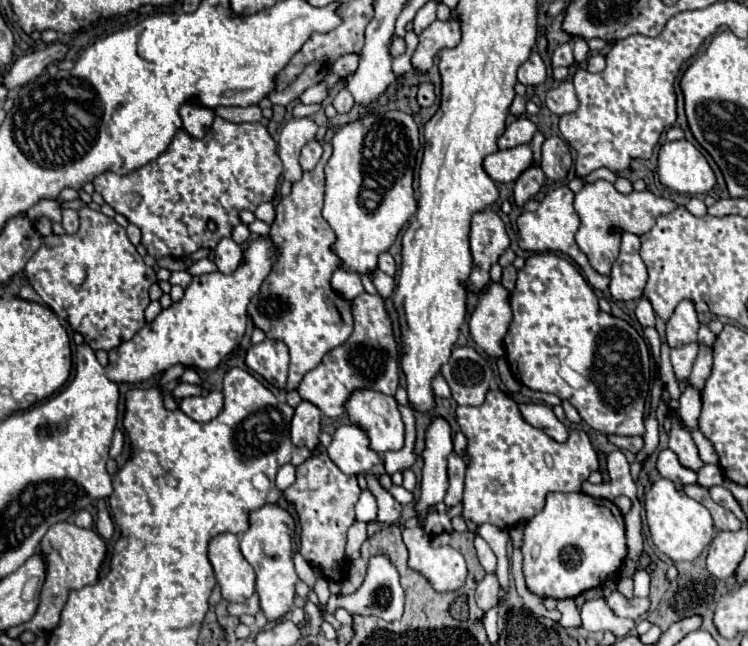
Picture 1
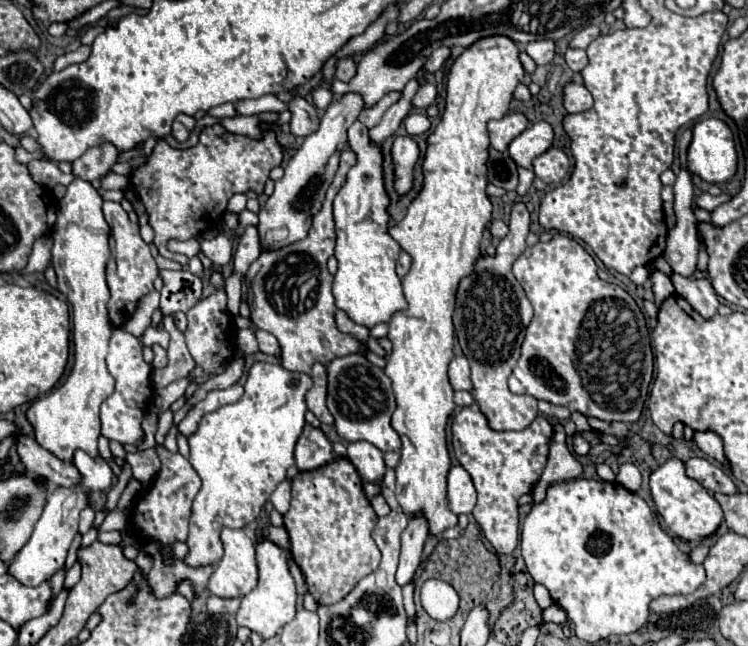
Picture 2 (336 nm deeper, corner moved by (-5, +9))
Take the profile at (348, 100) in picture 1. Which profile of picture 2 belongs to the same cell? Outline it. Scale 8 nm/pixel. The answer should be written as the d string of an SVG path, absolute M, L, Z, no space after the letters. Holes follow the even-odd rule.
M344 56L344 58L338 58L336 60L336 78L338 80L342 80L342 82L348 82L348 80L352 80L354 78L354 74L356 74L356 62L354 62L354 58L352 56Z

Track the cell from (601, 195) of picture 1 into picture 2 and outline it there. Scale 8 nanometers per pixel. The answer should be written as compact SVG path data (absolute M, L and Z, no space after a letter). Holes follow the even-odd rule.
M700 194L698 198L696 198L696 206L700 206L700 208L704 208L704 210L708 210L708 212L712 212L716 208L716 206L720 206L720 204L724 204L724 202L728 202L730 200L730 196L728 194L720 194L720 196L712 196L712 194Z

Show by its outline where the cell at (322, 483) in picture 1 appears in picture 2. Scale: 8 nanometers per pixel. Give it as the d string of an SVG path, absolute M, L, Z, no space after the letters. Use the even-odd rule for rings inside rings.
M334 458L330 464L322 468L296 474L296 478L292 480L292 504L290 510L284 514L284 528L290 536L292 558L302 568L308 592L314 596L318 604L330 606L334 602L340 602L366 574L378 568L380 550L370 536L376 520L378 516L364 494L362 478L348 458Z

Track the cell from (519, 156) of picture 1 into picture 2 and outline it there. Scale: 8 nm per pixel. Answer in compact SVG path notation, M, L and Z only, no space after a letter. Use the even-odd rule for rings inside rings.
M536 122L510 142L508 152L518 166L532 168L532 160L544 154L552 146L552 140L554 140L552 126L548 122Z

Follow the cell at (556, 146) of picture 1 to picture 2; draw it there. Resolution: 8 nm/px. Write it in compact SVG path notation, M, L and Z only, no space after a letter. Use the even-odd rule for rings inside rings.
M558 148L546 150L538 158L534 158L532 164L534 164L536 178L540 178L546 184L560 184L566 178L568 168L570 168L568 156Z

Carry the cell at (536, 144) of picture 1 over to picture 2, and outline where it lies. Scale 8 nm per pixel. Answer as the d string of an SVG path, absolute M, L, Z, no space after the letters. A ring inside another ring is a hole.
M519 167L518 177L519 183L517 187L517 194L519 196L524 196L528 193L528 190L530 189L535 178L535 174L532 170Z

